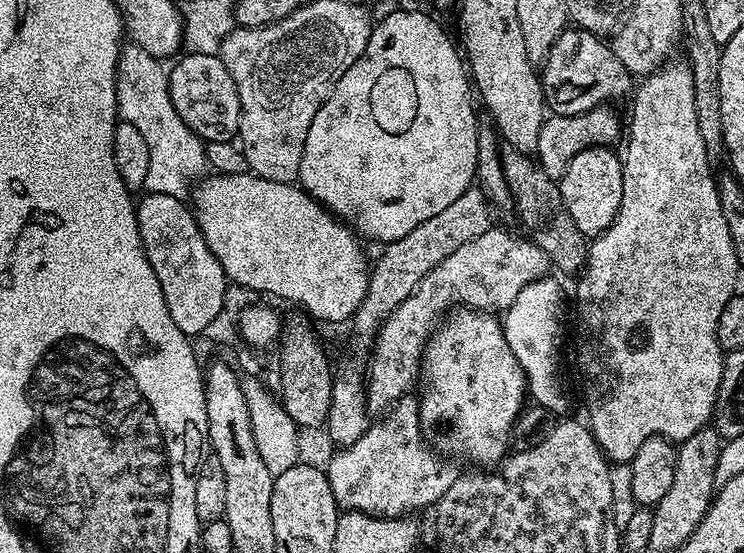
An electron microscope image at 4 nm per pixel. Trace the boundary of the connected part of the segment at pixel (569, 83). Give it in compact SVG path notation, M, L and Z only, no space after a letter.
M575 26L565 28L564 33L554 42L542 65L542 79L545 101L557 116L590 112L609 102L616 102L612 100L620 100L624 95L627 97L634 88L632 73L622 66L622 62L618 62L612 53L611 43L605 42L595 32Z

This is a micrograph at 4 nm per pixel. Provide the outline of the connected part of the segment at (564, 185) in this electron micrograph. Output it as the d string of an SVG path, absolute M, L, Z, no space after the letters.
M587 148L582 154L574 154L570 158L570 166L561 174L558 181L562 202L574 218L574 226L582 230L582 234L595 238L605 232L614 222L618 214L618 206L622 206L622 166L621 153L607 148Z

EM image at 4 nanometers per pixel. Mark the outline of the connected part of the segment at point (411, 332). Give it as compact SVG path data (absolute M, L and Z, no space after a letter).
M493 226L486 230L486 234L470 238L470 242L458 246L450 258L442 258L442 262L422 278L410 298L387 316L370 344L372 357L368 360L368 368L366 366L369 413L385 413L397 400L413 391L412 383L415 380L417 383L421 375L425 351L445 313L457 306L464 310L503 313L514 298L518 298L522 286L549 275L546 254L527 235L519 235Z

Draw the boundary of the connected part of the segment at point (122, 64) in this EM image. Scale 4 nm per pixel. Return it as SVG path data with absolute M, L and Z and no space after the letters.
M130 44L121 51L116 67L116 109L120 120L137 127L149 147L150 168L143 189L147 193L183 197L203 175L207 158L205 143L178 117L170 102L168 71L159 57Z

